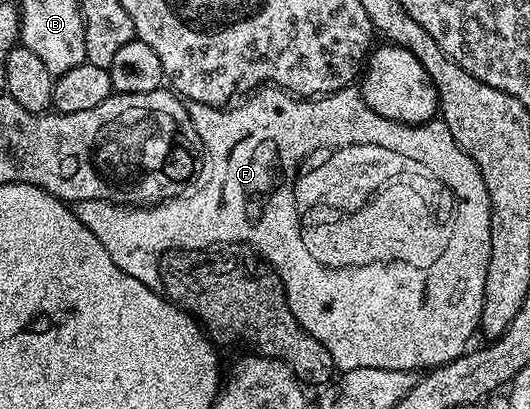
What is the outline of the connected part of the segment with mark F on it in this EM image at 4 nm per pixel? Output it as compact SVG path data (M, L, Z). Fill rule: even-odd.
M261 87L251 95L245 96L239 103L233 104L231 107L217 107L214 105L203 105L197 101L188 105L188 114L194 123L194 131L198 131L200 141L204 144L204 152L202 154L202 164L200 167L200 175L194 182L194 187L180 194L178 197L172 197L169 201L163 201L151 207L137 207L135 205L115 205L113 201L99 201L98 199L90 199L89 201L75 202L74 212L76 217L90 231L94 231L94 239L98 239L98 243L102 243L102 247L106 247L106 255L110 255L110 259L114 259L114 263L118 263L118 267L122 271L126 271L126 275L134 275L134 279L138 279L138 283L146 283L146 287L159 290L160 284L160 258L165 253L173 249L210 249L219 246L221 243L239 243L249 245L251 249L256 250L282 279L284 290L286 291L286 299L290 303L290 311L294 315L294 319L300 324L300 327L310 335L314 335L314 339L318 339L318 343L322 343L322 347L326 347L326 351L330 351L330 359L334 359L337 370L357 369L358 367L382 367L383 369L397 369L398 371L427 371L437 369L439 365L450 363L454 359L458 359L469 348L468 340L472 336L477 336L480 327L480 316L482 315L482 303L484 302L484 292L486 291L486 271L490 263L490 215L492 214L492 204L490 203L490 195L486 191L486 183L482 179L482 175L478 171L478 167L474 163L474 159L470 159L462 151L462 147L454 139L454 135L450 135L450 127L446 127L446 123L442 119L433 119L427 121L425 125L403 125L397 121L390 119L382 119L382 115L378 115L374 111L370 111L370 107L366 107L364 98L360 96L359 88L349 87L340 89L337 93L330 93L326 97L314 97L311 99L301 99L293 94L287 93L284 89L275 87ZM390 151L398 155L400 159L400 167L396 167L394 175L400 175L398 181L402 183L414 183L414 185L422 185L422 189L430 189L434 187L436 197L426 201L432 205L440 203L440 195L444 191L452 187L456 187L456 209L438 209L438 211L398 211L398 209L390 209ZM388 261L409 261L412 265L388 265Z

